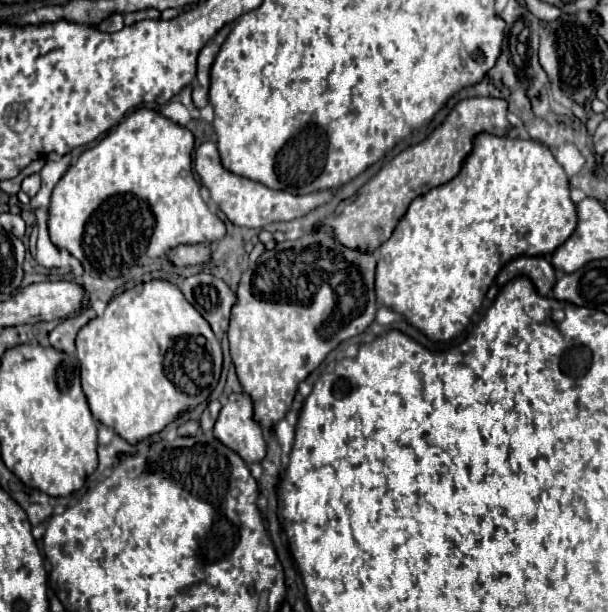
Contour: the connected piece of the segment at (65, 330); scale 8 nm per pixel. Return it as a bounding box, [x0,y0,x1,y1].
[49,308,95,354]

